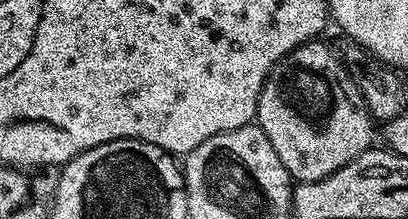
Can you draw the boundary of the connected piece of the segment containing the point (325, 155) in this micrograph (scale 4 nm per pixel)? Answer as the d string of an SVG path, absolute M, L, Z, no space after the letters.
M314 39L293 49L279 64L273 67L265 79L265 85L259 95L256 124L271 139L271 147L275 147L275 155L283 159L283 167L287 167L294 182L318 181L351 163L366 149L374 144L375 121L365 108L360 91L349 78L345 63L338 50L324 45L324 40Z

